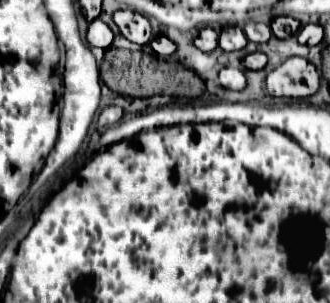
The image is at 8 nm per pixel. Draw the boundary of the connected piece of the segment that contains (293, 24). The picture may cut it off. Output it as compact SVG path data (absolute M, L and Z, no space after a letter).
M276 17L270 27L274 36L284 39L289 36L286 27L289 27L292 31L296 31L299 27L299 21L291 17Z

